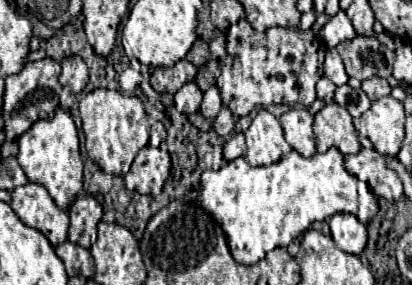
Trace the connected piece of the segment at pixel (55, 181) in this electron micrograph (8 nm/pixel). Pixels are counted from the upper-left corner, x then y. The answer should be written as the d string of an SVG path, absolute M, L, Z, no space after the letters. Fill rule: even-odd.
M56 107L52 119L38 119L24 135L18 137L18 161L26 177L48 189L54 203L62 209L82 191L82 157L78 143L78 129L72 115L64 107Z

